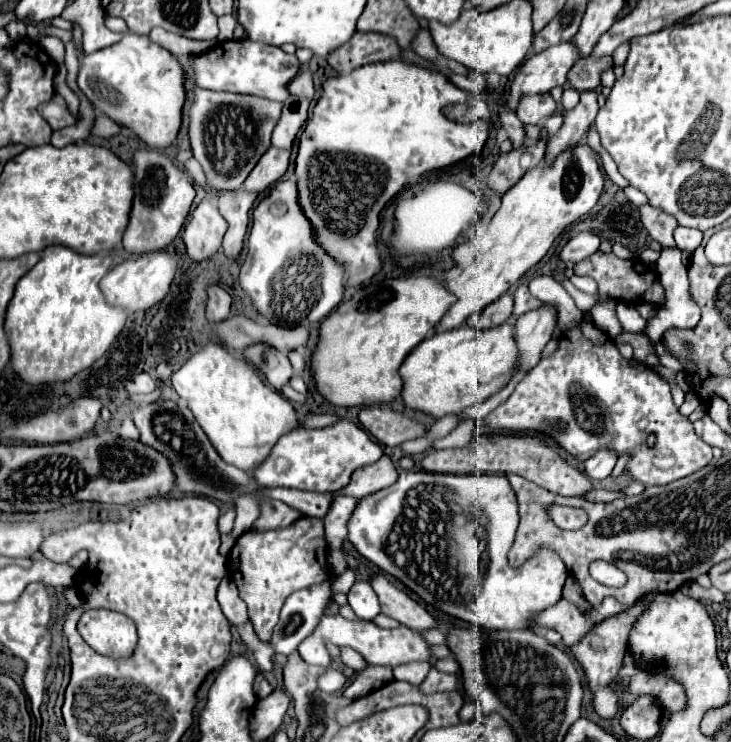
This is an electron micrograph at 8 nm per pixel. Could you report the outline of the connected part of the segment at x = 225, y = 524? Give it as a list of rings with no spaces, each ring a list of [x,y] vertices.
[[[231,506],[221,518],[219,518],[219,532],[227,532],[227,530],[233,530],[233,522],[235,522],[235,508]]]

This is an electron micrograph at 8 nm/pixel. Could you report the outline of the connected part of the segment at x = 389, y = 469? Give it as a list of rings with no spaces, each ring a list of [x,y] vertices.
[[[383,456],[383,458],[379,458],[379,462],[375,462],[371,466],[363,466],[363,470],[357,470],[345,488],[333,492],[333,498],[343,494],[343,496],[353,496],[359,500],[367,494],[373,494],[381,488],[395,484],[397,478],[399,478],[399,474],[391,462],[391,458]]]

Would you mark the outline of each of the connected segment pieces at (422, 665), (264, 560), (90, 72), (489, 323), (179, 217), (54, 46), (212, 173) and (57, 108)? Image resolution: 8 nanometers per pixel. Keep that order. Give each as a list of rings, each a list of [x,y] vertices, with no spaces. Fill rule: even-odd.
[[[411,662],[407,666],[393,668],[393,676],[395,676],[395,680],[407,680],[411,684],[421,684],[425,680],[429,668],[431,668],[431,664],[427,664],[427,662]]]
[[[301,516],[297,522],[281,530],[249,530],[237,538],[229,554],[229,570],[233,570],[231,578],[237,584],[241,600],[249,608],[249,620],[259,640],[269,642],[279,620],[279,610],[289,594],[327,580],[329,568],[325,554],[327,542],[323,520],[311,516]]]
[[[127,34],[109,48],[85,54],[79,66],[77,86],[95,110],[133,130],[149,146],[167,148],[177,138],[185,102],[183,70],[167,50],[149,42],[147,36]]]
[[[503,294],[501,298],[491,302],[487,308],[483,308],[479,314],[473,314],[469,318],[469,326],[473,326],[475,330],[495,328],[495,326],[503,324],[505,320],[509,320],[511,312],[513,312],[513,296]]]
[[[139,148],[133,154],[133,208],[129,226],[123,236],[123,248],[131,254],[161,250],[175,240],[185,224],[195,198],[195,188],[187,176],[167,154],[155,148]]]
[[[53,36],[41,38],[41,46],[47,50],[47,54],[49,54],[55,62],[63,62],[65,48],[63,48],[63,42],[61,42],[59,38],[53,38]]]
[[[195,88],[195,98],[189,108],[189,140],[209,186],[215,186],[215,190],[237,190],[245,182],[271,146],[271,132],[279,120],[281,106],[281,102],[261,96]]]
[[[53,96],[53,100],[49,104],[43,104],[39,108],[39,114],[49,122],[49,126],[53,130],[61,130],[65,126],[73,125],[75,118],[73,114],[69,112],[69,109],[61,96]]]

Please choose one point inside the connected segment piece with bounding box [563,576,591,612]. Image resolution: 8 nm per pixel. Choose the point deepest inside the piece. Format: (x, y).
(572, 591)

